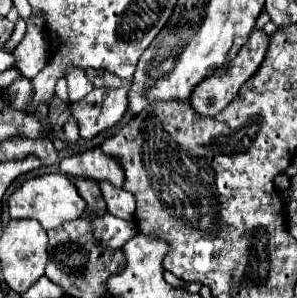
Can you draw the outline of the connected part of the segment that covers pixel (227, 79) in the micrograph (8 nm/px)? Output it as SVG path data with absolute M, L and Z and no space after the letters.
M254 29L250 33L250 37L248 37L246 45L242 45L242 49L238 51L238 55L234 57L234 61L228 67L218 69L212 77L206 77L202 83L198 83L198 87L194 87L192 97L190 97L190 103L194 103L194 109L200 115L216 115L216 113L220 113L236 97L242 83L246 83L256 73L256 69L260 67L260 63L264 59L266 47L268 47L268 35L262 29Z

